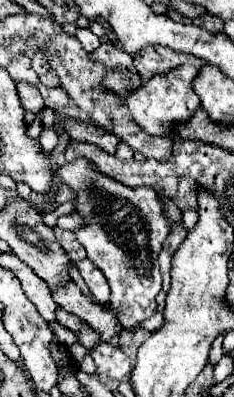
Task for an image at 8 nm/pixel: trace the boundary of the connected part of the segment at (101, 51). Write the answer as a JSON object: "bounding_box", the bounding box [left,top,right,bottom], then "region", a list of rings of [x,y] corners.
{"bounding_box":[91,42,133,68],"region":[[[103,42],[95,52],[91,52],[91,60],[101,62],[109,68],[131,68],[133,66],[133,58],[109,42]]]}

